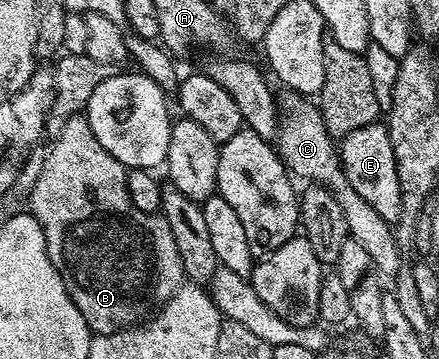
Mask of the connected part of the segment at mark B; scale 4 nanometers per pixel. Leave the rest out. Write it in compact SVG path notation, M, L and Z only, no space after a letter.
M78 115L60 122L58 129L61 130L58 131L57 138L54 139L53 146L49 149L49 154L40 158L39 179L35 179L35 187L29 192L27 209L39 223L39 227L43 227L43 239L47 243L47 255L51 259L51 263L55 263L55 271L59 271L59 275L67 287L67 295L71 295L71 303L75 303L75 307L79 307L79 315L83 315L83 319L87 319L87 327L90 333L94 335L118 333L121 329L142 324L154 310L164 306L165 302L173 298L174 293L181 288L186 280L183 263L179 259L179 251L175 247L171 227L167 227L167 219L162 217L160 212L144 213L139 211L135 207L135 203L131 203L131 195L127 191L127 183L125 182L127 170L124 165L119 163L119 159L115 159L115 155L111 155L103 147L103 143L99 143L99 139L95 139L95 131L91 131L88 116Z

